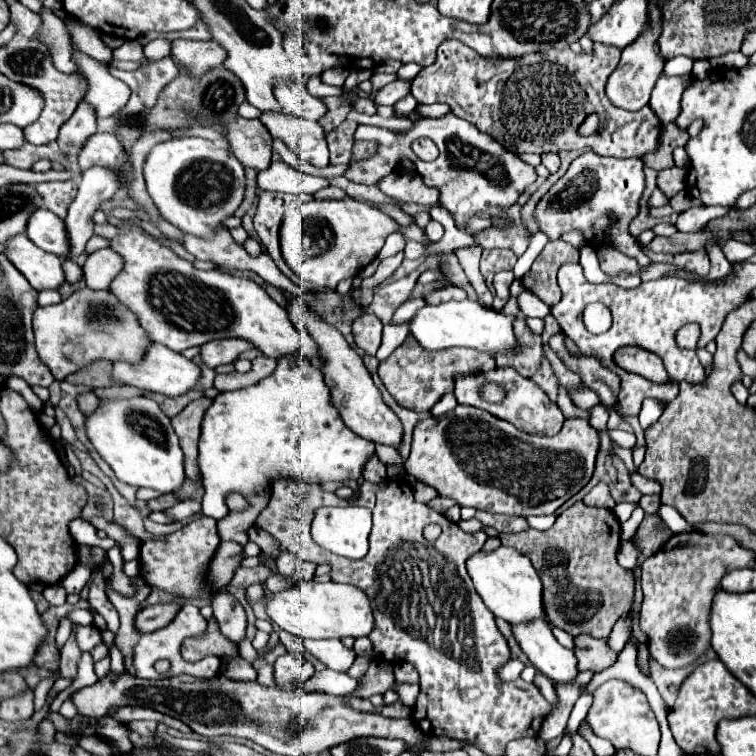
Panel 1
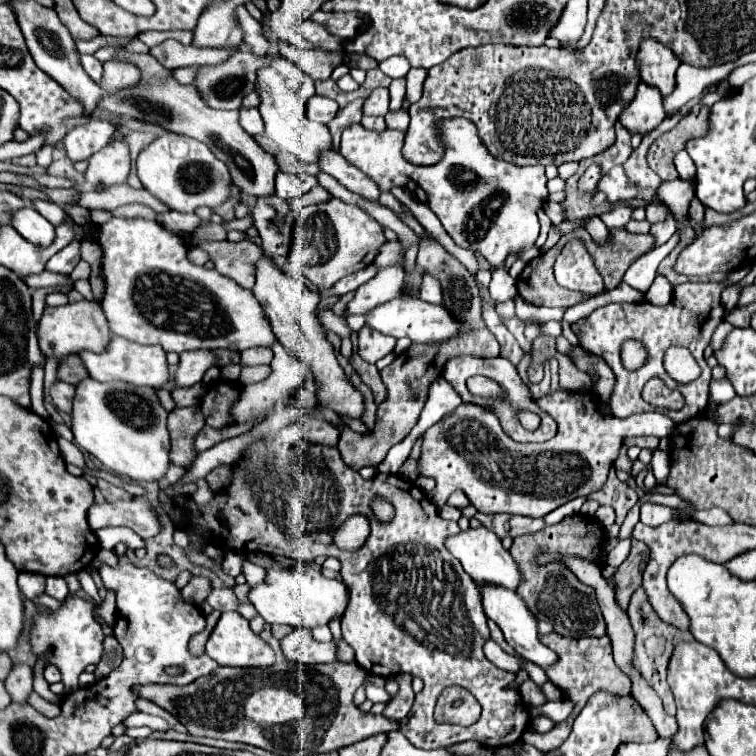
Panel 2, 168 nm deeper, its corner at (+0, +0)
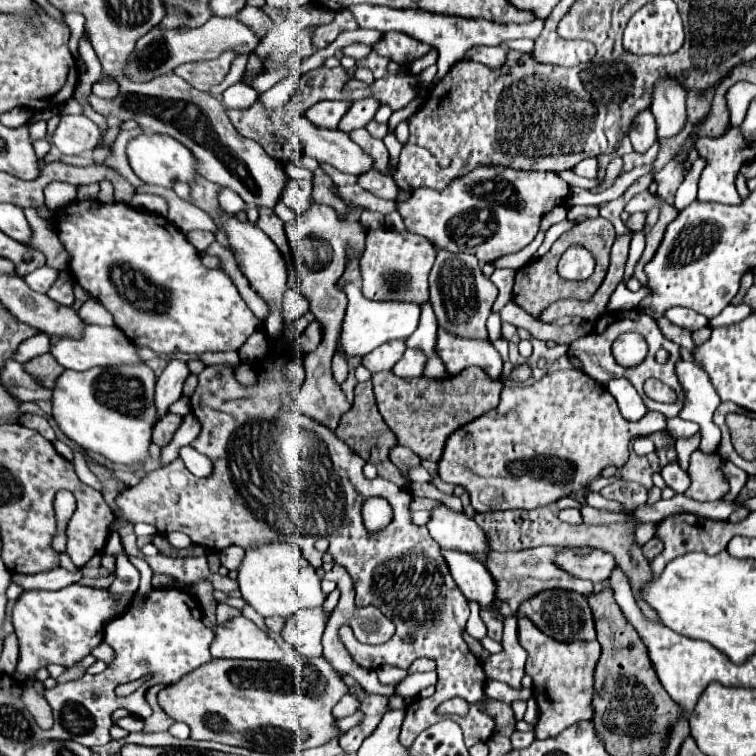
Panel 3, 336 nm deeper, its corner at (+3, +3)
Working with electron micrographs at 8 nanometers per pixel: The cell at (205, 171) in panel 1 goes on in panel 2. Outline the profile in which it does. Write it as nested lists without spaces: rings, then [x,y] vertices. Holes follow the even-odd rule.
[[[173,132],[159,136],[141,152],[137,158],[137,174],[145,190],[169,206],[169,210],[181,214],[193,214],[201,206],[213,210],[229,198],[233,186],[227,164],[217,160],[207,144]]]

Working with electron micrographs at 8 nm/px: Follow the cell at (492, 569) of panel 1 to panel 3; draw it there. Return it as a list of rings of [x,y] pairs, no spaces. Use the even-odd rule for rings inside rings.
[[[438,505],[430,509],[426,527],[444,549],[462,549],[462,553],[476,553],[482,557],[488,555],[486,535],[464,511],[452,511],[446,505]]]

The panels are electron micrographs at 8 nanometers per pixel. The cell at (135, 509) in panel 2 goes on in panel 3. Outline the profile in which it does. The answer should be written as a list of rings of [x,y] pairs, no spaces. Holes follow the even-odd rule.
[[[296,353],[296,355],[294,355],[288,363],[284,363],[282,367],[278,367],[278,365],[272,363],[270,359],[264,359],[264,361],[258,365],[258,373],[256,373],[258,379],[256,379],[256,383],[254,383],[252,387],[240,385],[234,375],[236,375],[236,367],[234,367],[234,365],[206,365],[206,367],[202,369],[202,373],[198,375],[200,383],[198,383],[198,387],[196,387],[196,391],[194,391],[194,395],[192,395],[192,413],[194,413],[194,415],[198,417],[198,421],[202,423],[202,433],[200,433],[200,437],[192,443],[192,447],[194,447],[198,453],[204,453],[204,455],[208,455],[208,457],[214,461],[214,473],[212,473],[208,479],[198,479],[198,477],[194,477],[192,473],[188,473],[184,461],[178,457],[174,463],[170,463],[170,465],[166,465],[166,467],[160,467],[160,469],[156,469],[156,471],[152,471],[152,473],[148,473],[138,485],[128,487],[126,491],[122,491],[122,493],[118,495],[116,503],[118,503],[118,507],[122,509],[124,517],[126,517],[128,521],[132,521],[132,523],[140,523],[140,521],[150,523],[150,525],[154,525],[160,533],[182,531],[182,533],[186,533],[186,535],[192,539],[194,545],[204,545],[204,547],[208,547],[208,549],[212,549],[212,551],[222,551],[222,549],[226,549],[226,547],[230,547],[230,545],[240,545],[240,547],[248,549],[250,545],[254,545],[254,543],[264,543],[264,541],[290,541],[290,543],[298,543],[298,545],[302,547],[302,551],[304,551],[304,557],[306,557],[314,567],[320,567],[320,563],[322,563],[322,561],[320,561],[322,553],[316,551],[314,543],[316,543],[318,539],[326,539],[326,541],[330,543],[330,545],[328,545],[328,553],[334,557],[334,561],[336,561],[338,565],[344,565],[344,567],[346,567],[346,571],[350,573],[350,577],[352,577],[352,581],[354,581],[354,591],[356,591],[356,601],[354,601],[354,603],[356,603],[356,607],[374,605],[374,607],[382,609],[382,613],[384,613],[388,619],[392,619],[394,625],[396,625],[396,633],[392,635],[392,639],[388,639],[388,641],[382,643],[382,645],[364,645],[364,643],[360,643],[360,641],[354,637],[350,625],[342,625],[342,627],[338,629],[338,639],[340,639],[342,645],[348,649],[350,657],[352,657],[360,667],[364,667],[364,669],[378,669],[380,665],[390,663],[390,665],[394,665],[394,667],[400,667],[400,669],[407,671],[408,667],[410,667],[418,657],[430,657],[430,659],[434,659],[434,661],[438,663],[438,669],[436,669],[436,671],[438,671],[440,681],[438,681],[438,685],[436,685],[436,693],[434,693],[434,697],[421,698],[420,701],[416,701],[416,703],[412,705],[412,707],[416,707],[413,713],[408,712],[407,715],[406,709],[406,715],[402,723],[402,733],[400,733],[400,743],[402,743],[404,747],[410,747],[412,741],[418,737],[418,733],[422,733],[424,729],[434,725],[434,723],[438,723],[438,721],[442,719],[442,715],[436,713],[436,707],[438,707],[442,701],[448,701],[448,699],[452,699],[452,697],[462,697],[462,699],[470,705],[470,711],[468,711],[466,717],[456,717],[456,719],[454,719],[454,721],[460,725],[462,733],[464,733],[464,743],[466,743],[466,747],[472,747],[474,743],[480,743],[480,741],[488,741],[488,739],[492,737],[492,731],[494,731],[494,721],[490,721],[490,717],[486,717],[486,715],[480,711],[480,707],[476,705],[478,701],[484,701],[484,699],[486,699],[486,693],[484,693],[486,673],[484,673],[484,669],[482,669],[482,663],[470,653],[466,641],[462,639],[462,629],[466,627],[466,621],[468,621],[468,617],[470,617],[468,601],[466,601],[466,597],[462,597],[462,591],[456,589],[454,579],[450,577],[450,571],[446,569],[446,563],[442,561],[440,547],[438,547],[438,543],[430,537],[428,529],[426,529],[424,525],[418,527],[418,525],[414,525],[414,523],[410,521],[410,509],[408,509],[408,505],[410,505],[410,501],[412,501],[412,495],[410,495],[406,489],[400,489],[398,485],[394,485],[394,483],[390,483],[390,481],[386,481],[386,479],[366,479],[366,477],[364,477],[364,471],[362,471],[364,465],[366,465],[366,461],[364,461],[358,453],[354,453],[344,441],[340,441],[334,431],[330,431],[330,429],[324,427],[322,423],[318,423],[318,421],[314,421],[314,419],[310,419],[310,417],[306,417],[306,415],[302,415],[302,413],[300,413],[300,423],[296,425],[296,431],[294,431],[294,433],[298,433],[300,437],[298,437],[296,445],[290,445],[290,453],[282,453],[282,449],[278,447],[278,435],[284,431],[284,425],[278,421],[278,415],[282,413],[282,399],[284,399],[284,395],[294,395],[294,397],[296,397],[298,391],[300,391],[300,387],[302,387],[302,383],[304,383],[304,379],[306,379],[302,353]],[[368,497],[382,497],[382,499],[386,499],[386,501],[390,503],[390,507],[392,507],[392,521],[390,521],[384,529],[380,529],[380,531],[368,531],[368,529],[364,527],[364,521],[362,521],[362,505],[364,505],[364,501],[366,501]],[[404,635],[412,635],[416,641],[414,641],[414,643],[404,643],[404,641],[402,641]]]

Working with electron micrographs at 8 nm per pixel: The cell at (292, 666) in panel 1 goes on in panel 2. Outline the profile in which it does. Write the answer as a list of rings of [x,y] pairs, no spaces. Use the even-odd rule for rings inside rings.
[[[295,628],[281,640],[281,650],[289,662],[295,664],[333,664],[337,662],[335,642],[315,642],[307,628]]]

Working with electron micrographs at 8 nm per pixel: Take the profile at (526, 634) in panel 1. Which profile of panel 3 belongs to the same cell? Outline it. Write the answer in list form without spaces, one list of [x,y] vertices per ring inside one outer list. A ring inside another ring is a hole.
[[[442,549],[442,557],[464,597],[478,601],[484,609],[494,609],[494,579],[484,563],[470,553],[454,549]]]

